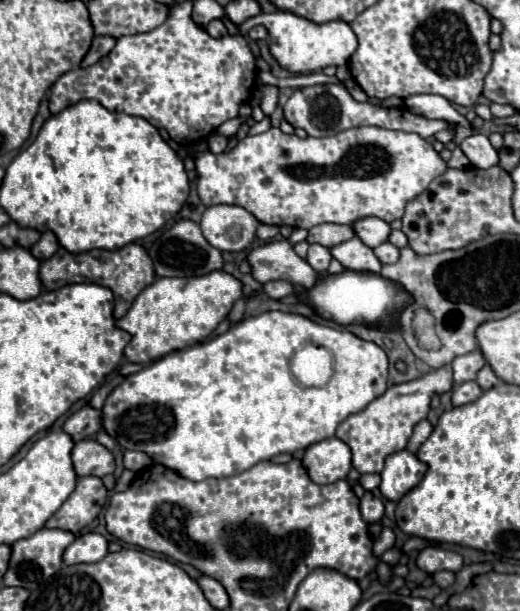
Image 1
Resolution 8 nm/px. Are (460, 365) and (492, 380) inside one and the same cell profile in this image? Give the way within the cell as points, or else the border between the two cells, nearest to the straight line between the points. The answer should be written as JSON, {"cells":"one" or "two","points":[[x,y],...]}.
{"cells":"two","points":[[476,381],[478,372],[481,371],[482,368],[485,368],[485,365],[487,365]]}

